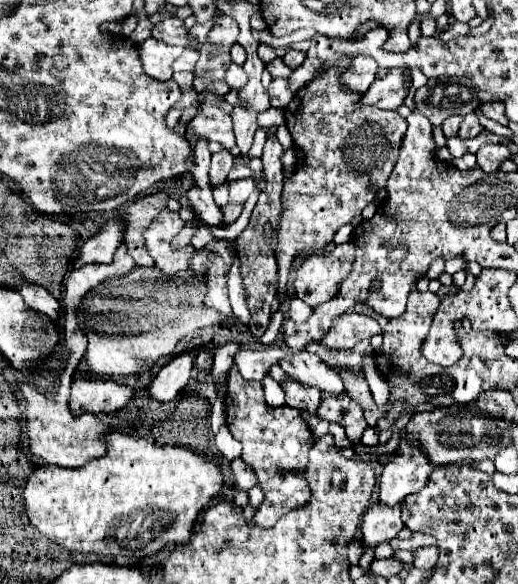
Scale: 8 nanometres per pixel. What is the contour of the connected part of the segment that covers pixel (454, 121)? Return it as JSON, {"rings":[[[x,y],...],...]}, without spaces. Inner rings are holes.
{"rings":[[[452,115],[452,117],[448,117],[444,123],[442,123],[442,129],[444,129],[444,135],[446,137],[454,137],[456,133],[458,133],[458,127],[460,127],[460,123],[462,123],[462,115]]]}

